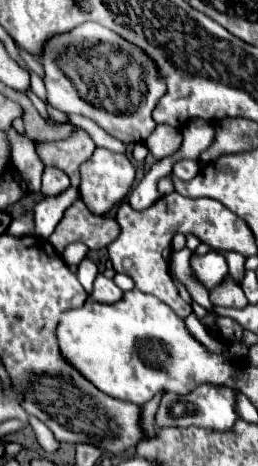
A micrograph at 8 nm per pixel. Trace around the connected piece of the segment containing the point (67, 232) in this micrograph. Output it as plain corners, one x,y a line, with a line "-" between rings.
77,198
65,210
49,242
59,254
71,242
83,242
89,250
101,250
109,246
119,232
121,228
113,216
93,216
93,212
89,212
89,208
85,208
85,204

